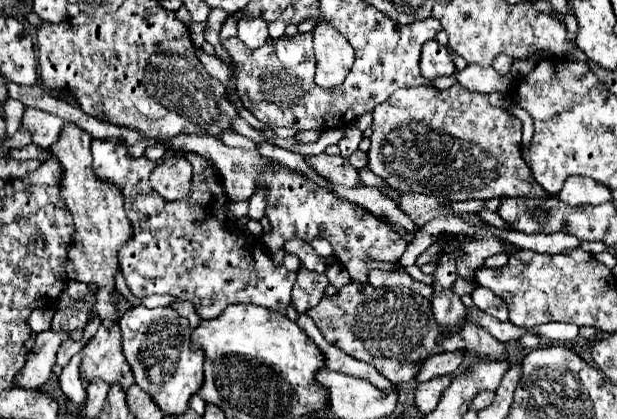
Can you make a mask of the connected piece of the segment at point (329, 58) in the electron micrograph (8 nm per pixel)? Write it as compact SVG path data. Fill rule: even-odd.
M316 27L314 31L316 51L316 83L320 87L334 87L346 79L354 63L354 51L350 43L334 31L334 27Z

